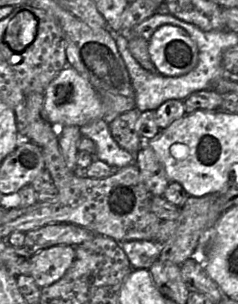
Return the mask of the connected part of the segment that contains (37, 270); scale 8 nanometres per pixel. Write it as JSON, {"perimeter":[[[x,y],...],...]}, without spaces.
{"perimeter":[[[54,245],[42,249],[31,258],[30,276],[40,287],[47,287],[61,279],[75,258],[75,247]]]}

